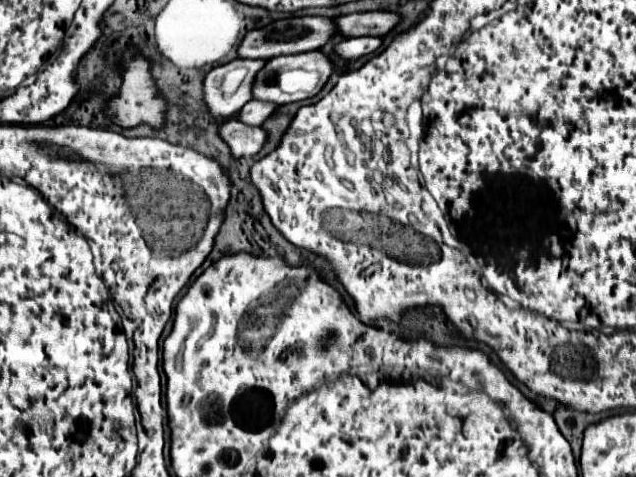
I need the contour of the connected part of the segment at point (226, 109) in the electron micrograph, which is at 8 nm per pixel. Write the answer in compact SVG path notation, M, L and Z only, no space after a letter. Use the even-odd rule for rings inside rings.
M235 59L227 65L221 65L221 67L215 67L207 77L205 77L205 101L209 105L209 111L213 117L231 117L235 115L247 101L253 99L253 93L251 93L251 87L253 87L253 81L255 81L255 75L263 69L267 61L251 61L251 59ZM235 67L247 67L247 77L243 79L243 83L239 85L239 89L233 93L233 95L223 95L221 91L221 83L225 79L225 73L229 69L235 69Z

